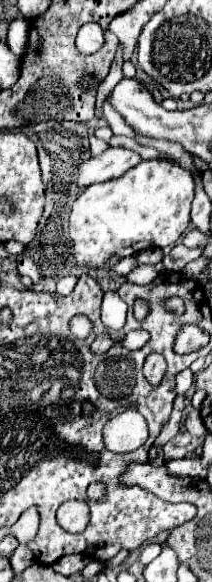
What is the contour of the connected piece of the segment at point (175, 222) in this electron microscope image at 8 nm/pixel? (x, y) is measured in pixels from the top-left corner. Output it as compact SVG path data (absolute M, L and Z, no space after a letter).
M169 159L141 161L123 177L89 185L73 203L69 213L69 239L79 265L99 267L111 255L127 257L137 251L173 247L189 227L195 197L195 175Z

